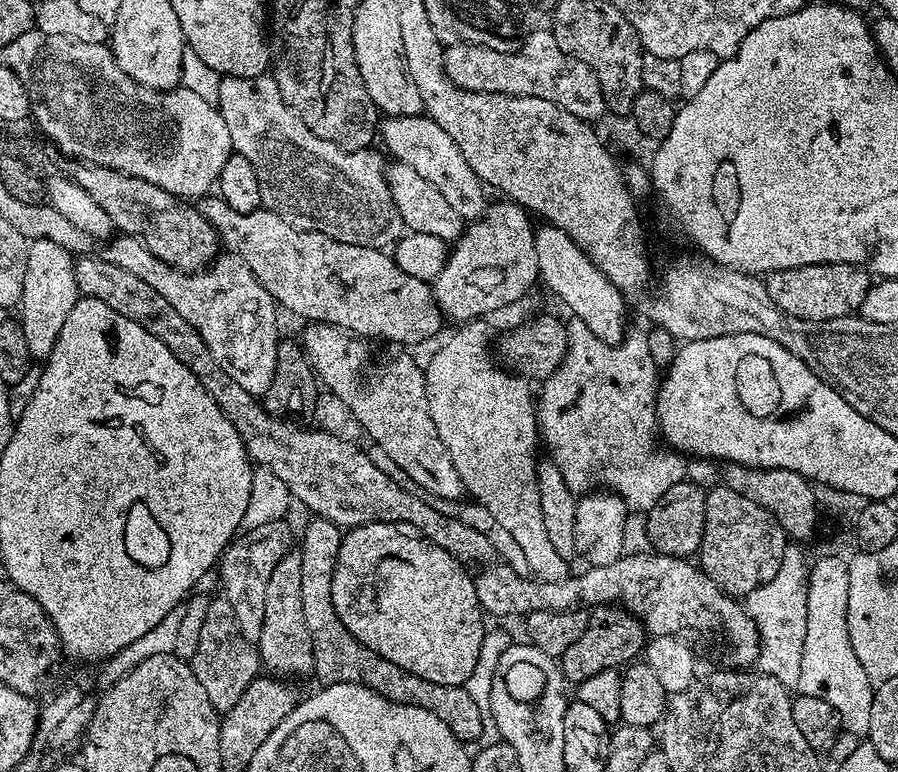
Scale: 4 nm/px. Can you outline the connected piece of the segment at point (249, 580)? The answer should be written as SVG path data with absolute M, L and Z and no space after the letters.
M280 519L267 522L264 526L247 529L243 534L237 535L224 549L223 557L218 564L222 596L234 606L242 635L253 642L259 641L264 621L266 582L270 582L270 574L274 574L274 566L278 566L278 562L294 544L292 528L288 523L287 519Z

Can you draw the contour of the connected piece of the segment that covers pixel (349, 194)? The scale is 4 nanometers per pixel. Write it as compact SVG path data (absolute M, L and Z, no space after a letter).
M265 74L255 76L254 78L242 78L241 76L223 77L220 81L218 107L222 116L226 118L226 126L230 126L230 138L232 139L235 155L250 158L250 162L258 174L258 178L260 179L260 203L267 211L278 214L283 220L290 222L296 228L310 230L318 234L326 234L338 242L346 242L354 246L366 246L367 248L379 248L384 250L389 246L395 245L396 241L405 235L406 229L398 212L398 206L394 204L394 198L390 194L390 186L388 185L388 177L386 175L385 157L383 155L380 157L378 153L372 152L373 150L369 150L368 148L357 148L355 150L340 148L334 142L323 140L318 134L314 134L314 130L310 130L310 126L306 126L306 122L299 114L284 101L284 95L278 86L275 75Z

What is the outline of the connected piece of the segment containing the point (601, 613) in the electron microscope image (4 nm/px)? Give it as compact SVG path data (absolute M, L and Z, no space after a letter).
M601 606L591 609L587 630L582 634L582 638L578 638L578 642L574 642L574 646L570 646L570 650L566 650L564 655L559 657L558 663L565 681L581 682L604 671L633 663L645 647L646 629L638 617L619 606Z

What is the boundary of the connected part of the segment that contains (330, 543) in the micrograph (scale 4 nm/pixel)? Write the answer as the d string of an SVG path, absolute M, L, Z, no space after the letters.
M312 518L304 528L304 537L299 537L298 551L302 554L302 611L306 617L306 626L310 626L310 638L314 646L315 679L329 684L364 684L370 690L382 694L386 699L399 704L418 706L430 710L452 728L452 732L462 742L479 741L484 734L486 712L480 709L481 701L468 693L464 686L438 686L394 666L374 650L370 650L338 618L332 601L332 583L336 559L340 549L342 530L331 521Z

